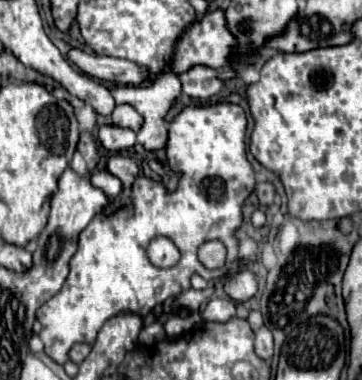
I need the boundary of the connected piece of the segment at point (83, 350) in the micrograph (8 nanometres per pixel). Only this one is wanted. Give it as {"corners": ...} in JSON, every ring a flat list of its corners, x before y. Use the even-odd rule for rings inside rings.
{"corners":[[76,343,72,349,70,349,70,353,68,353,68,357,70,357,70,361,74,361,74,363,82,363,84,359,86,359,86,355,90,353,90,345,86,345,86,343]]}

